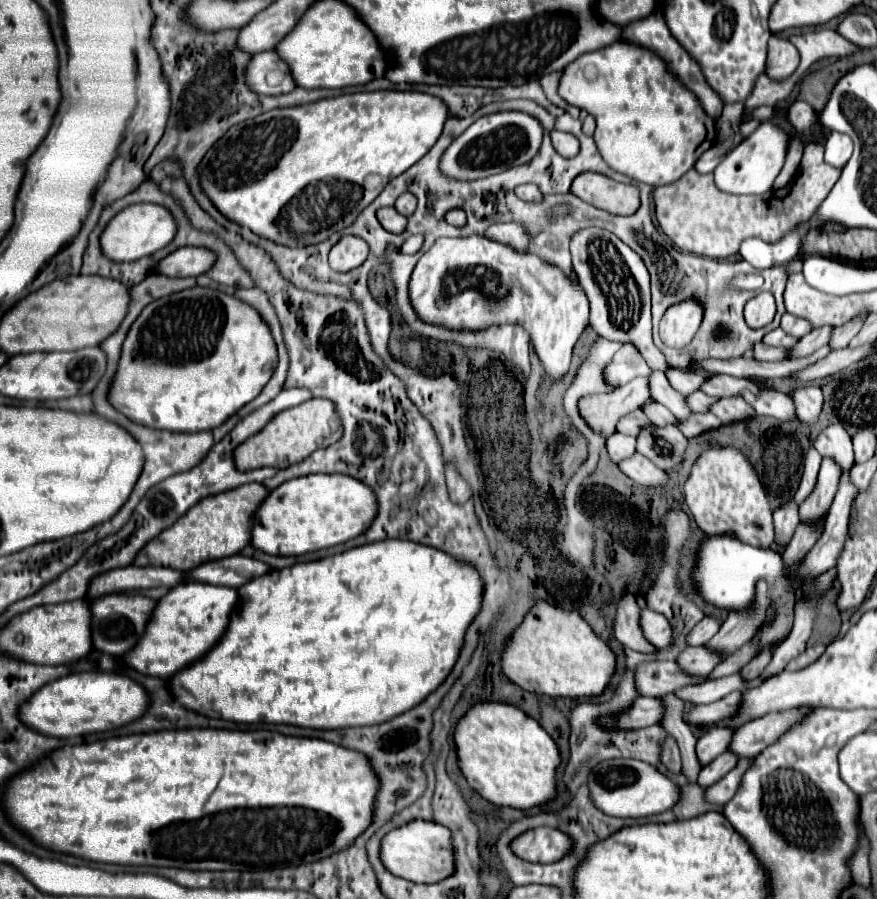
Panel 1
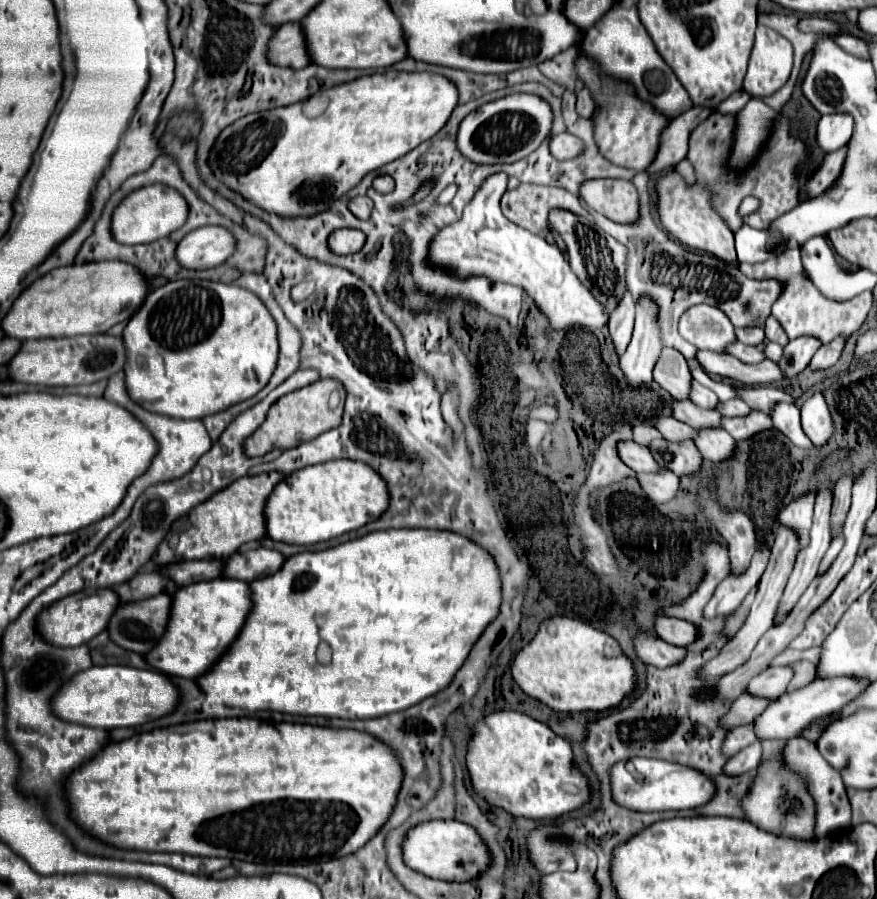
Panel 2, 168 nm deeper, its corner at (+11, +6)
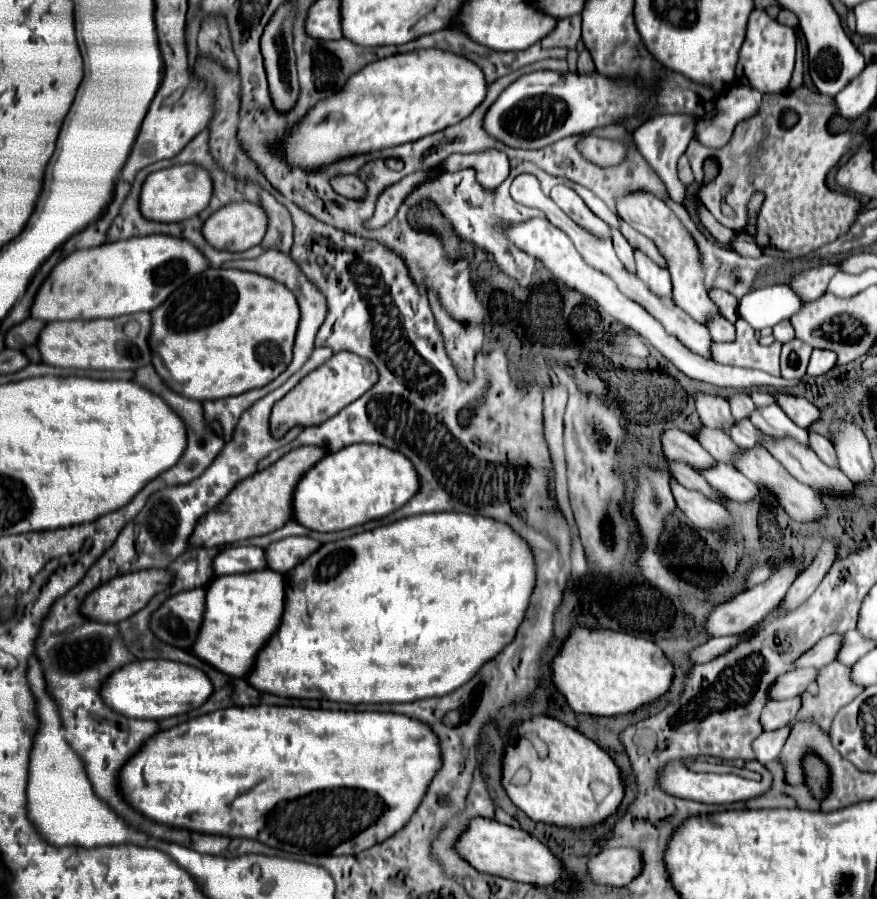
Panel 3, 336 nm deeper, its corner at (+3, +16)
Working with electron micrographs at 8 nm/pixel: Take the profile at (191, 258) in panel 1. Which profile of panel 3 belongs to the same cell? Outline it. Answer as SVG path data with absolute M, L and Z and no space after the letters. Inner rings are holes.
M234 202L214 212L202 228L204 238L218 250L240 252L262 242L268 214L262 204Z

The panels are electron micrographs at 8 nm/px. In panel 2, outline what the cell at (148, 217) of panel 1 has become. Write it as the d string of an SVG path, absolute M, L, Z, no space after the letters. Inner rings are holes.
M152 184L138 188L136 192L130 192L114 210L112 222L110 222L110 232L116 242L126 244L126 246L136 246L136 244L148 244L160 238L166 238L174 230L178 230L186 222L188 206L184 198L170 186L164 184Z

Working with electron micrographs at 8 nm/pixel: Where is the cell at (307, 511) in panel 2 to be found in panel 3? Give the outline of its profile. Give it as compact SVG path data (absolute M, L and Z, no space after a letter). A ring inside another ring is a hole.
M352 444L338 452L328 452L312 470L308 470L302 476L294 496L294 518L306 528L316 532L346 530L392 514L394 510L402 508L418 490L420 490L420 474L416 472L410 458L406 458L402 452L396 452L380 444Z

